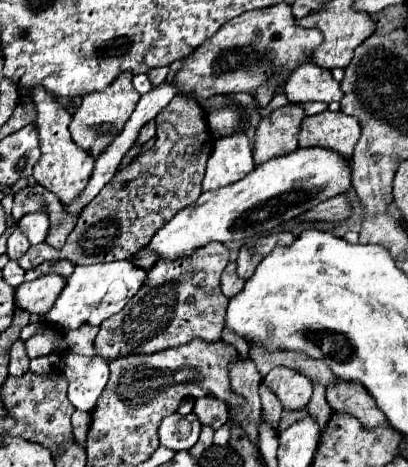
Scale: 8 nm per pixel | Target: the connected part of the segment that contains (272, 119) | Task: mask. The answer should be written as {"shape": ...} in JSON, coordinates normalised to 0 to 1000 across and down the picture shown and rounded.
{"shape":[[[701,223],[642,253],[623,296],[623,347],[642,351],[730,321],[730,278],[745,248],[740,223]]]}

